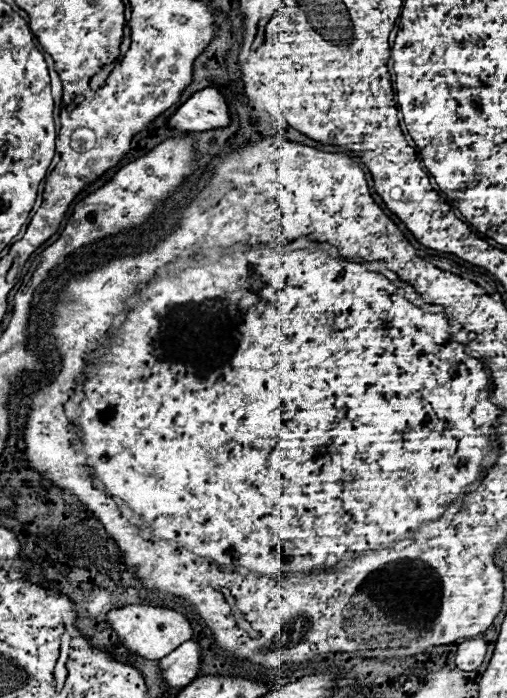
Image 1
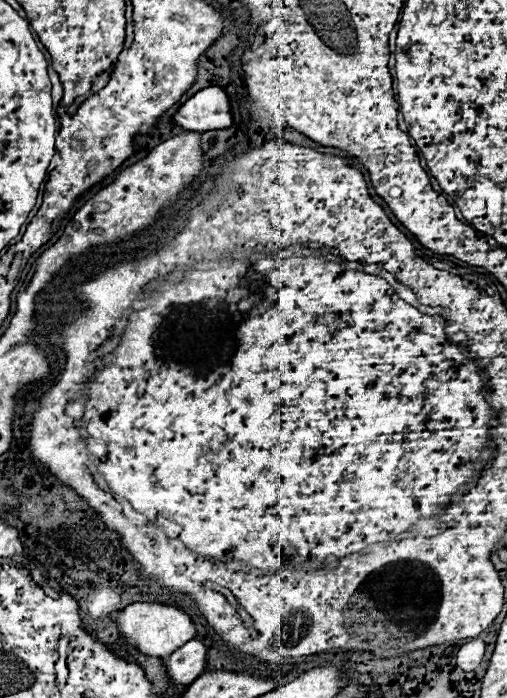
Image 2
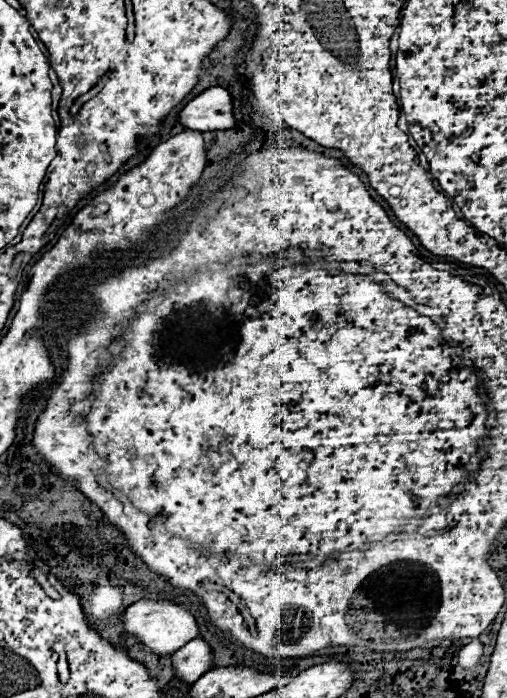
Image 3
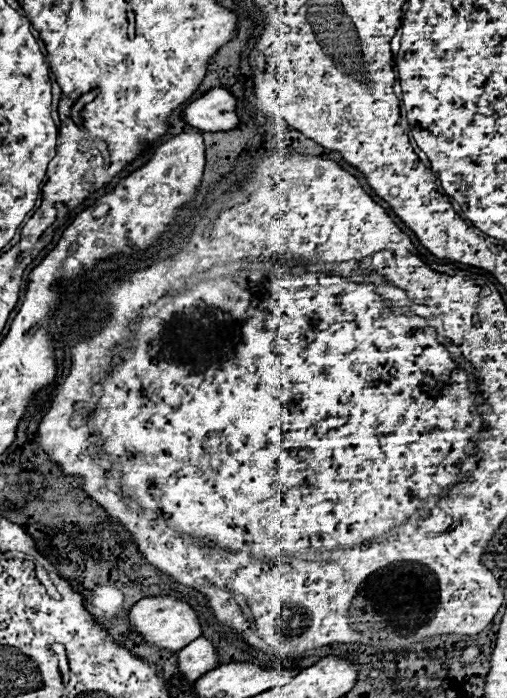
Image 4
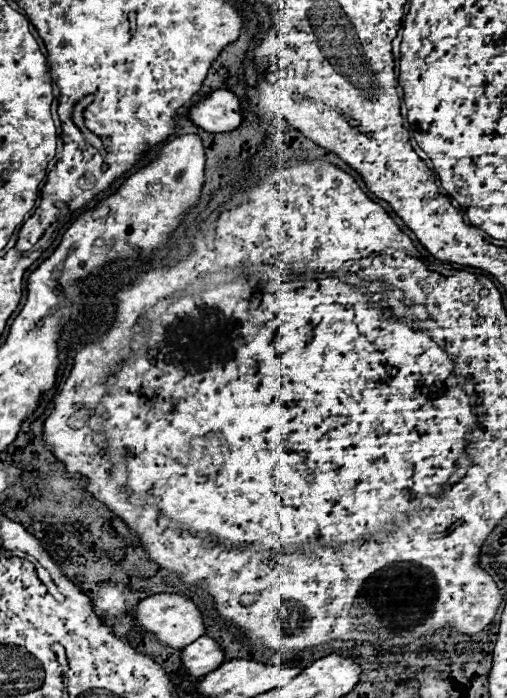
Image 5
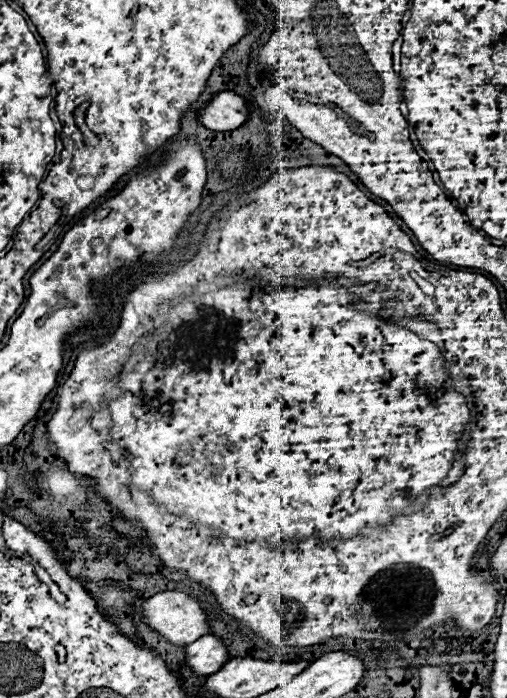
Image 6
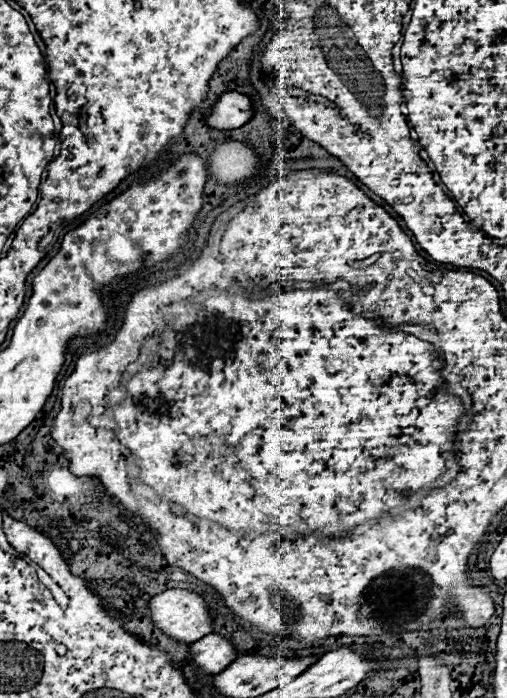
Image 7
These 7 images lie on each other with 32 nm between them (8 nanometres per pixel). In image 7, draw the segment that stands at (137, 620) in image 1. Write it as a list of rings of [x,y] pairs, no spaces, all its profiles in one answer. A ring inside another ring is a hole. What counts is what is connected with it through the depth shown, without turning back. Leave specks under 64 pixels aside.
[[[166,590],[148,602],[152,624],[174,642],[196,642],[212,632],[204,600],[188,590]]]

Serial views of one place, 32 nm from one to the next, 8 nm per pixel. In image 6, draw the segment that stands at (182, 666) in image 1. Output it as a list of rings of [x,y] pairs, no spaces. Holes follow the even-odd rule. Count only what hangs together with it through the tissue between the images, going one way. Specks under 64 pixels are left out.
[[[206,634],[202,638],[198,638],[194,644],[186,646],[186,666],[190,666],[190,670],[196,676],[206,676],[216,672],[218,668],[222,668],[226,662],[230,660],[228,656],[228,648],[222,644],[222,640]]]

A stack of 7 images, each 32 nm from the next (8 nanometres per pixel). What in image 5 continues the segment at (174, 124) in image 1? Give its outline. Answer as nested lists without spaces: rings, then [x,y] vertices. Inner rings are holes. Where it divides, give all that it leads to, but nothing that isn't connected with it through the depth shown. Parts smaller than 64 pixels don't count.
[[[214,90],[188,108],[194,126],[206,132],[230,132],[240,126],[240,102],[230,90]]]

